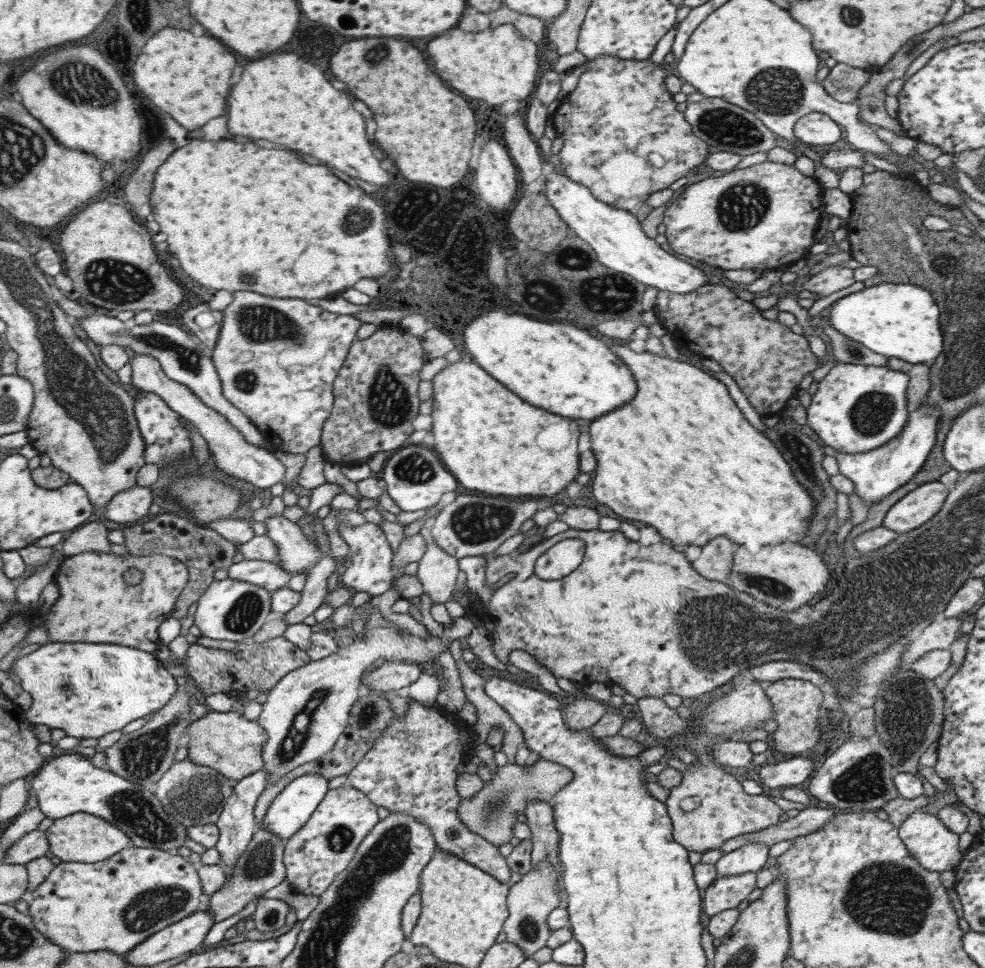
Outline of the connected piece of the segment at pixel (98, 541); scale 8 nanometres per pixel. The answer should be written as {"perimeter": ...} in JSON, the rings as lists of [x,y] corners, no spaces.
{"perimeter":[[[101,521],[88,522],[86,525],[69,532],[61,544],[63,555],[68,558],[84,552],[111,552],[109,528]]]}

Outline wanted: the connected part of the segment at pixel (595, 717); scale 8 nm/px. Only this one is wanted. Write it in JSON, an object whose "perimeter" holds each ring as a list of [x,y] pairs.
{"perimeter":[[[591,697],[577,698],[568,704],[563,710],[565,725],[573,731],[588,730],[596,724],[609,707],[604,702],[599,702]]]}

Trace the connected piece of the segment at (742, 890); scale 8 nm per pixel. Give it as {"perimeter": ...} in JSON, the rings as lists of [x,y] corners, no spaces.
{"perimeter":[[[756,872],[733,876],[716,876],[713,882],[701,891],[702,918],[708,920],[724,910],[735,908],[755,888]]]}

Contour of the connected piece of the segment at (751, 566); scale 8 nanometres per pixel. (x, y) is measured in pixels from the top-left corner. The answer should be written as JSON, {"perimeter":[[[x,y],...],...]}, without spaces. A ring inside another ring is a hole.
{"perimeter":[[[779,542],[775,545],[762,546],[757,554],[747,552],[743,546],[739,546],[733,553],[732,567],[726,584],[736,591],[749,594],[749,597],[758,602],[775,606],[787,613],[797,611],[799,606],[809,603],[812,598],[821,594],[828,580],[829,572],[813,550],[803,548],[799,544],[787,546],[785,542]]]}

